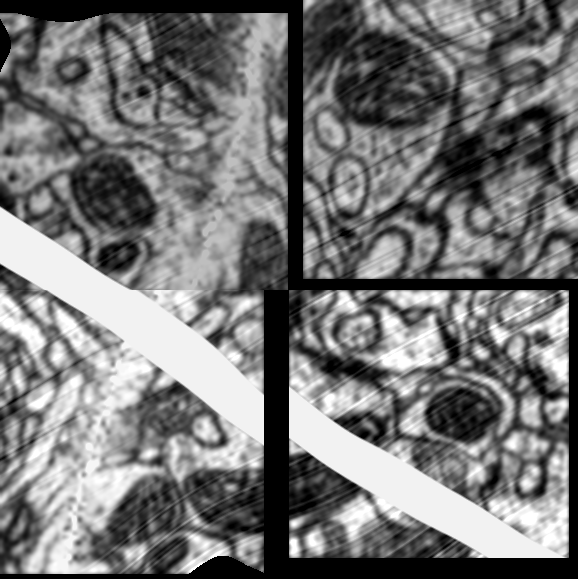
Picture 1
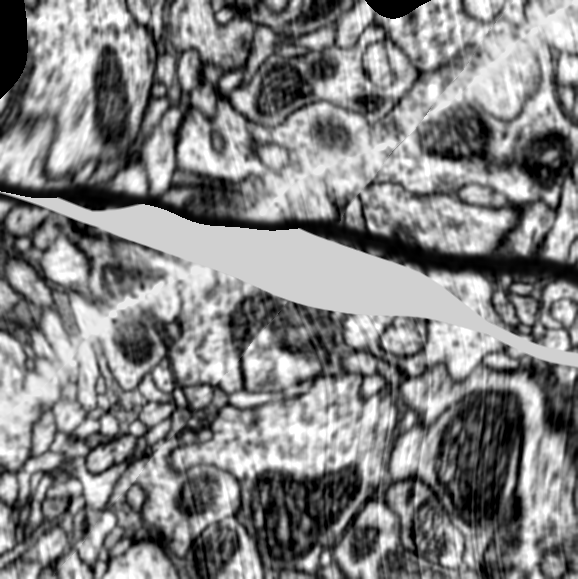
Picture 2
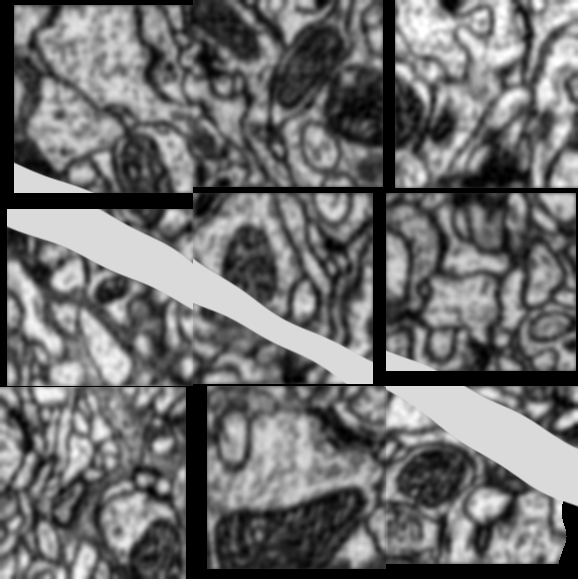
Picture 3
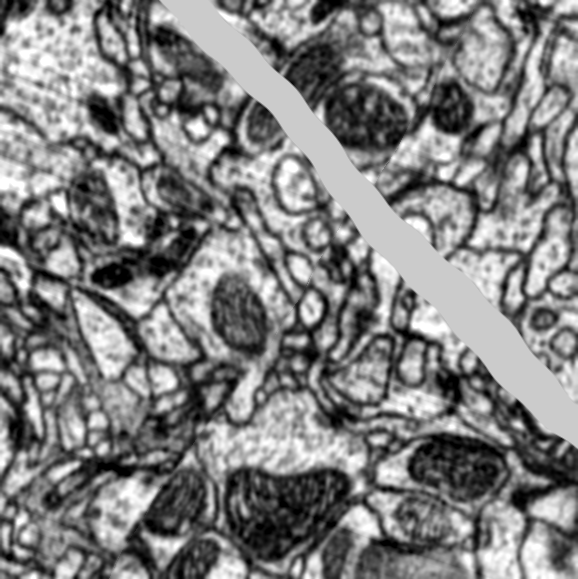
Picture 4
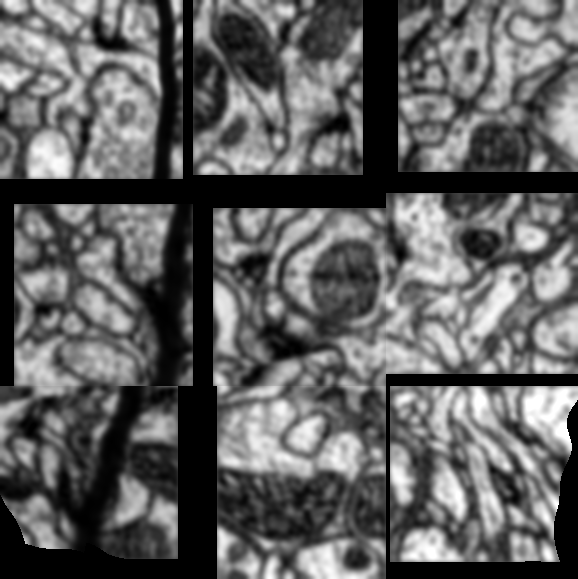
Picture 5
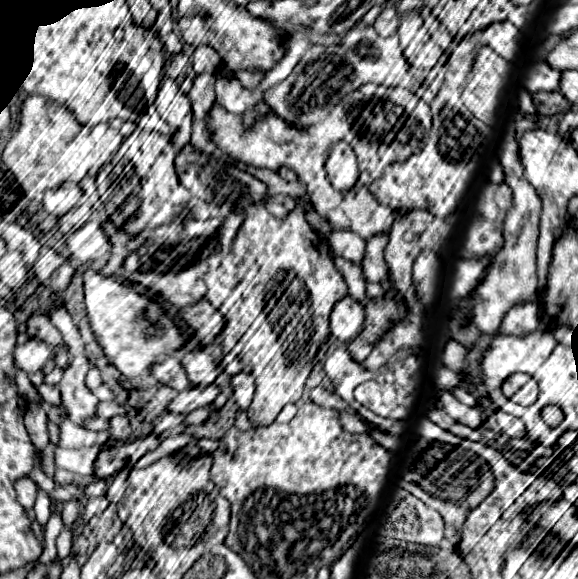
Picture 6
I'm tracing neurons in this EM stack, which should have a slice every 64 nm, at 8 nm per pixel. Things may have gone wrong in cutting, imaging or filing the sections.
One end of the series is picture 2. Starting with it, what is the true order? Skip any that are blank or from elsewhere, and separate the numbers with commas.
2, 6, 4, 3, 1, 5

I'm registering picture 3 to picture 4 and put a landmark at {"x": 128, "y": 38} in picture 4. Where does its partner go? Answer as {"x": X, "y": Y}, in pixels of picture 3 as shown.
{"x": 173, "y": 9}

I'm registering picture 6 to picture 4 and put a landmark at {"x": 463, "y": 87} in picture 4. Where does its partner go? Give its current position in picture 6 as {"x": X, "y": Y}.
{"x": 467, "y": 117}

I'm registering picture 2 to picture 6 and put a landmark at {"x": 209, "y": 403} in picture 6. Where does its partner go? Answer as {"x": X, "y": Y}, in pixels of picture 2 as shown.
{"x": 177, "y": 410}

